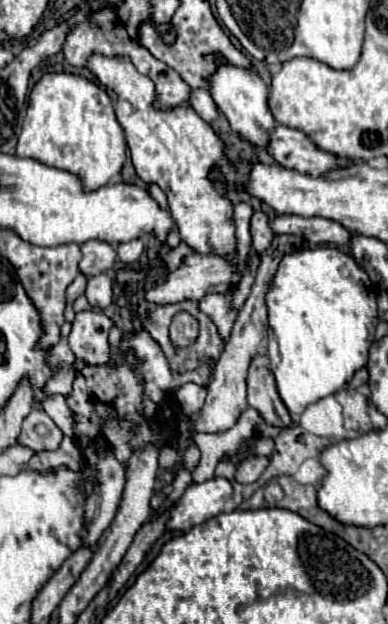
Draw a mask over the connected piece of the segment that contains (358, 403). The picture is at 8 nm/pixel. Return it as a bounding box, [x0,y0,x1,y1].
[336,390,372,432]

